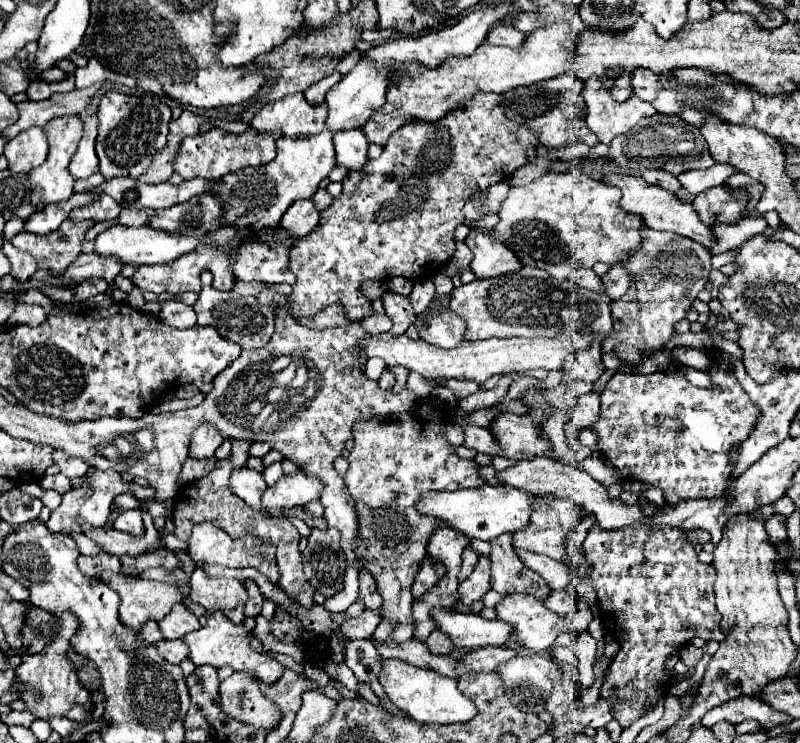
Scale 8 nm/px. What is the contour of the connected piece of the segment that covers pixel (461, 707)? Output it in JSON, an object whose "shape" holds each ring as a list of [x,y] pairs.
{"shape":[[[384,659],[380,671],[380,683],[386,695],[390,697],[390,701],[398,709],[402,709],[410,719],[416,719],[418,723],[436,723],[436,725],[466,723],[476,715],[474,703],[466,699],[462,691],[458,691],[458,683],[436,671],[418,669],[400,659]]]}

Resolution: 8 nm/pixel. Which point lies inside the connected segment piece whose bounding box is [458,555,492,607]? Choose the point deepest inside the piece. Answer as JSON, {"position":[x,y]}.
{"position":[478,583]}

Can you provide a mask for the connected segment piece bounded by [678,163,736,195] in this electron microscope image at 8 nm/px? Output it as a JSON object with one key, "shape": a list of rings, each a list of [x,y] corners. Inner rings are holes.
{"shape":[[[726,163],[722,165],[714,165],[710,169],[694,169],[694,171],[686,171],[678,175],[678,181],[682,183],[684,189],[688,189],[692,195],[698,195],[710,187],[722,185],[730,175],[734,175],[736,171],[732,167],[726,167]]]}

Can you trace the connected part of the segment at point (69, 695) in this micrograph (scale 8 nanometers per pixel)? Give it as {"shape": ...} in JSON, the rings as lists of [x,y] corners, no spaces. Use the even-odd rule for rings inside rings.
{"shape":[[[64,613],[60,619],[56,619],[56,627],[58,627],[58,631],[54,633],[54,639],[46,647],[46,651],[40,651],[36,655],[22,655],[22,665],[16,669],[16,675],[24,685],[36,689],[34,691],[36,699],[22,699],[22,701],[26,703],[28,711],[40,719],[44,719],[44,717],[48,719],[54,715],[66,717],[68,711],[74,707],[74,703],[82,705],[86,709],[86,717],[90,717],[90,709],[92,709],[90,707],[90,693],[84,691],[84,687],[78,683],[76,669],[70,663],[70,659],[66,657],[66,649],[70,647],[70,637],[74,635],[78,623],[70,613]]]}

